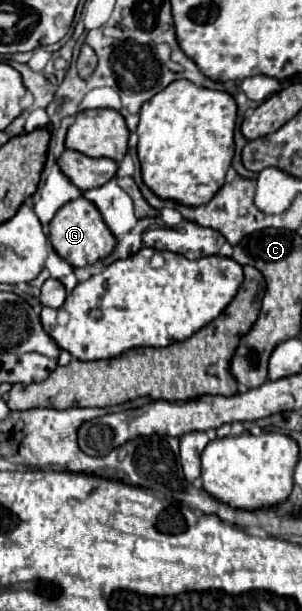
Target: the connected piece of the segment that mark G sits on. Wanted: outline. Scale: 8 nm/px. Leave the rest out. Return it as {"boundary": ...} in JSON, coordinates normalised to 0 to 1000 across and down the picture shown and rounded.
{"boundary":[[[262,322],[262,326],[242,326],[228,332],[215,332],[189,349],[182,355],[169,358],[169,368],[162,368],[162,391],[182,404],[182,411],[222,427],[235,430],[242,437],[281,437],[281,434],[301,434],[328,424],[348,424],[387,391],[374,388],[374,381],[361,378],[361,372],[348,368],[328,342],[281,322]]]}

